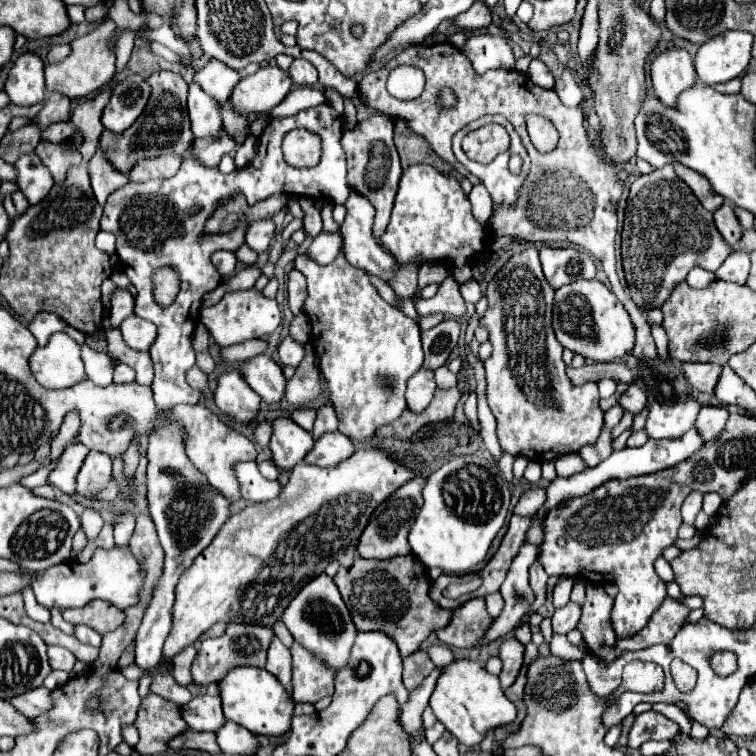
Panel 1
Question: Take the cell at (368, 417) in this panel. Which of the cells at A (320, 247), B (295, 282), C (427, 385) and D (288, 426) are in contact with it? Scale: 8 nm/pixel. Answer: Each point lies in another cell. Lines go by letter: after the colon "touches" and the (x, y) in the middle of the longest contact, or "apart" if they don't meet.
A: touches (319, 262)
B: touches (306, 286)
C: touches (406, 388)
D: apart

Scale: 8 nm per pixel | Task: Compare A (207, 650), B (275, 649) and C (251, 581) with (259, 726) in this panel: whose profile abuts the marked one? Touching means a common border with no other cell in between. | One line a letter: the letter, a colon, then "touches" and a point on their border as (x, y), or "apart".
A: touches (240, 665)
B: touches (277, 680)
C: apart

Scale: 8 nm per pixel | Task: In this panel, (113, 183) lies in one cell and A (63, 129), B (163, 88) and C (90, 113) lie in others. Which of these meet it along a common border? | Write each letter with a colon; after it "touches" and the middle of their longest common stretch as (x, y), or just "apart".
A: apart
B: touches (110, 160)
C: touches (94, 152)

